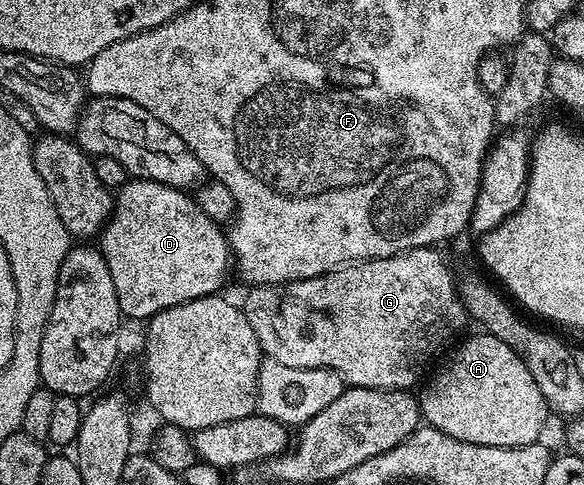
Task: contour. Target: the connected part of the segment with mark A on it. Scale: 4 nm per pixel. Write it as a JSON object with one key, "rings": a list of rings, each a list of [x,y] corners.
{"rings":[[[478,334],[465,340],[419,393],[424,422],[460,442],[508,449],[536,444],[551,413],[545,396],[507,343]]]}

